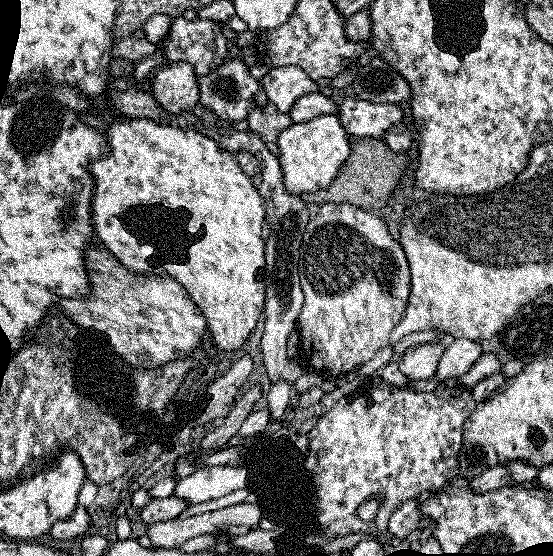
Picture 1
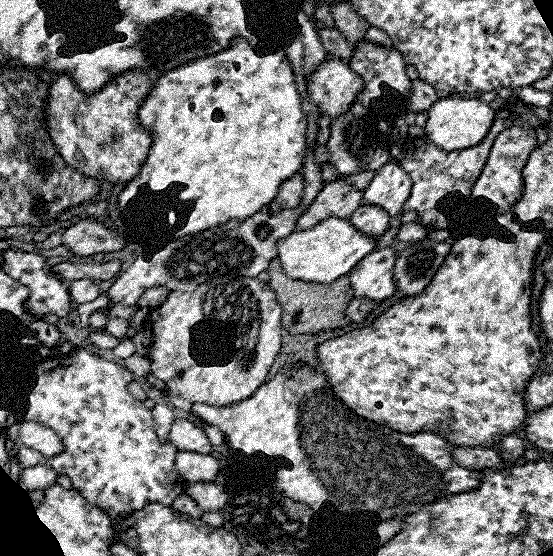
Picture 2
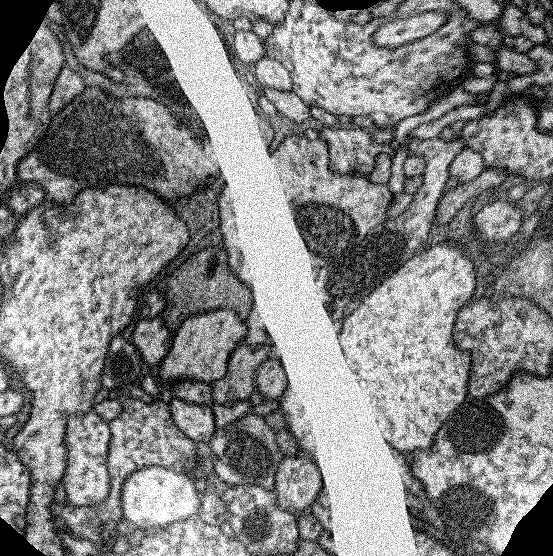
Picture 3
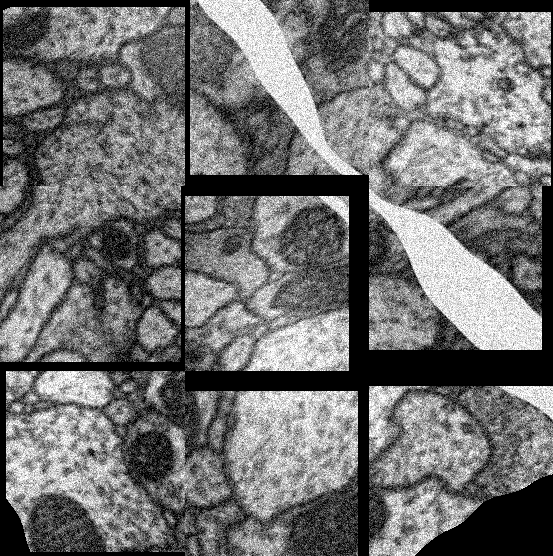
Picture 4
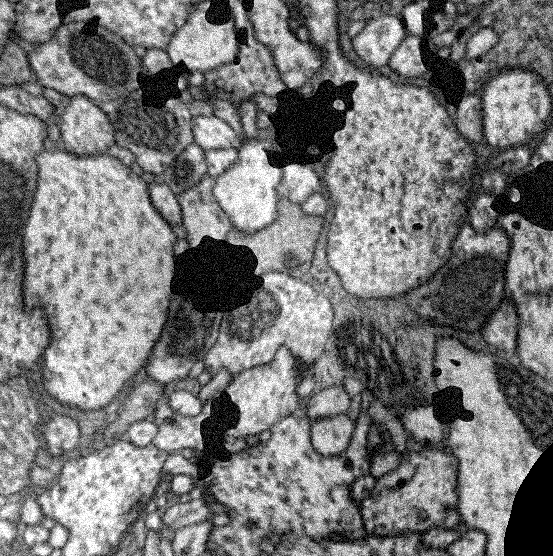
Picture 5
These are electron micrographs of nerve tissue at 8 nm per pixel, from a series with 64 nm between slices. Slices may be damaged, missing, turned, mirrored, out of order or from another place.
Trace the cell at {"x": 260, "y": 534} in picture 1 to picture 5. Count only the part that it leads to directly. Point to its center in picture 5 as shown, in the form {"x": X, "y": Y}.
{"x": 187, "y": 544}

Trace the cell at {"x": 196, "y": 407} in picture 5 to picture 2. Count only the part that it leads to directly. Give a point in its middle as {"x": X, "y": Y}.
{"x": 115, "y": 328}

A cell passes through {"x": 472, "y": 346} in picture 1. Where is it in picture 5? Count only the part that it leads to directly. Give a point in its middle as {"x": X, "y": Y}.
{"x": 329, "y": 436}

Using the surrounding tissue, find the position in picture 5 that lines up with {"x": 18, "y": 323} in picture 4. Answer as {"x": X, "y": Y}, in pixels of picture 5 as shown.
{"x": 278, "y": 25}

